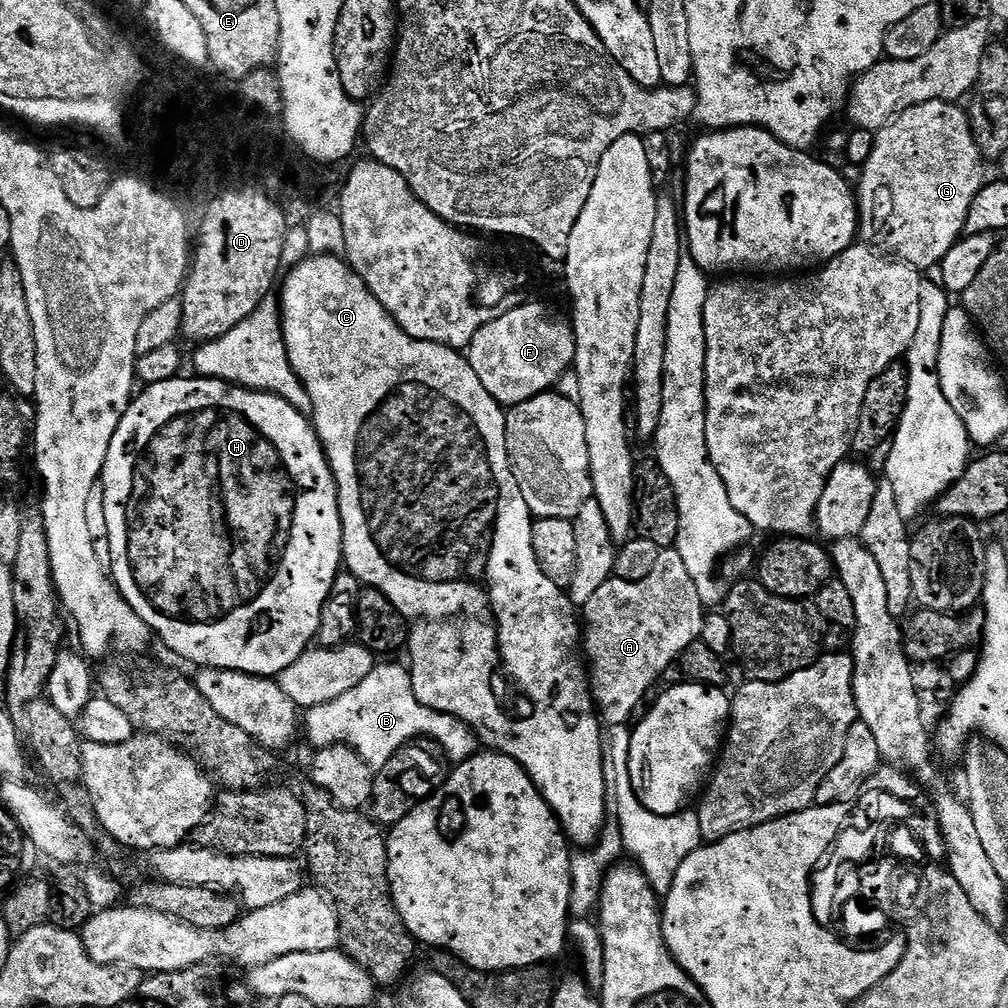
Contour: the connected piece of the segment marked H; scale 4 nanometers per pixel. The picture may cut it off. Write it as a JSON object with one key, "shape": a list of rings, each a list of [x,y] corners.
{"shape":[[[182,379],[147,385],[143,389],[145,392],[141,396],[139,393],[124,411],[118,430],[114,430],[114,438],[110,438],[102,477],[106,530],[112,555],[110,575],[134,614],[138,614],[138,618],[142,618],[155,635],[156,632],[160,635],[159,643],[180,654],[189,665],[276,678],[317,639],[322,606],[332,592],[336,575],[342,570],[344,527],[332,467],[324,456],[324,446],[316,437],[311,419],[305,413],[294,410],[290,402],[269,392],[255,392],[252,388],[229,384],[226,380]]]}

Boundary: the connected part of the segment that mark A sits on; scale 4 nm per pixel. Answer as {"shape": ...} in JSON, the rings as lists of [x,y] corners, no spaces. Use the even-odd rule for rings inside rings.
{"shape":[[[675,546],[660,549],[654,570],[650,570],[642,582],[616,580],[599,588],[594,606],[585,607],[582,612],[582,652],[586,657],[588,682],[596,701],[596,711],[605,725],[629,723],[632,711],[643,702],[652,683],[663,677],[670,662],[674,662],[686,646],[700,640],[705,615],[706,605],[698,598],[698,586],[694,586],[694,578],[690,578],[682,563],[682,554],[678,554]]]}

